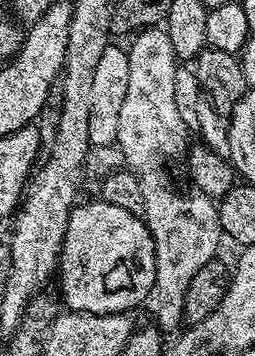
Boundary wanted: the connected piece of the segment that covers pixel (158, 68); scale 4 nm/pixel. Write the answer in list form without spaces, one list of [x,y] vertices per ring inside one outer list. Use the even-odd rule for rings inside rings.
[[[163,26],[145,27],[127,48],[130,81],[126,81],[126,101],[118,113],[118,137],[115,146],[124,154],[123,166],[135,173],[144,202],[143,220],[154,241],[156,276],[146,300],[155,326],[161,332],[179,332],[184,323],[186,289],[194,273],[217,258],[222,240],[219,206],[209,196],[199,193],[183,195],[176,191],[168,176],[168,166],[189,150],[185,112],[176,101],[176,66],[178,60]]]

